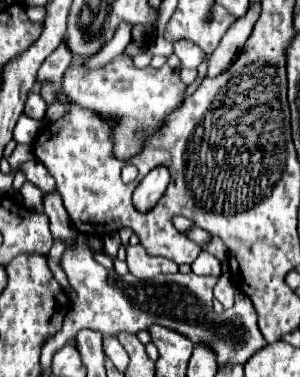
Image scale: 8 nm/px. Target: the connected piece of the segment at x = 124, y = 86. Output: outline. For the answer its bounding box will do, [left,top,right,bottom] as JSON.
[62,54,186,161]

